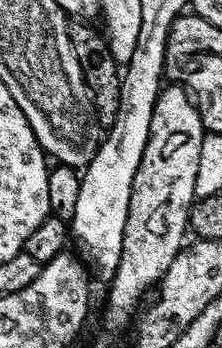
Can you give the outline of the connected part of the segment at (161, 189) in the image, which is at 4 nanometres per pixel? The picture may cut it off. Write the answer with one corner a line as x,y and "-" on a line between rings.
182,85
164,86
160,90
159,99
155,102
153,121
149,125
149,141
145,145
141,165
137,165
137,173
133,177
129,213
125,217
125,237
121,245
121,261
117,265
117,273
109,280
111,292
107,295
107,308
103,311
103,323
111,331
119,331
122,327
129,326
130,323
132,326
140,310
139,302
142,301
143,294
147,290
150,292
158,284
163,278
165,269
173,265
173,257
177,257
177,253
185,246
183,234
188,234
191,209
196,200
194,186
204,134
199,109
195,106
187,88

